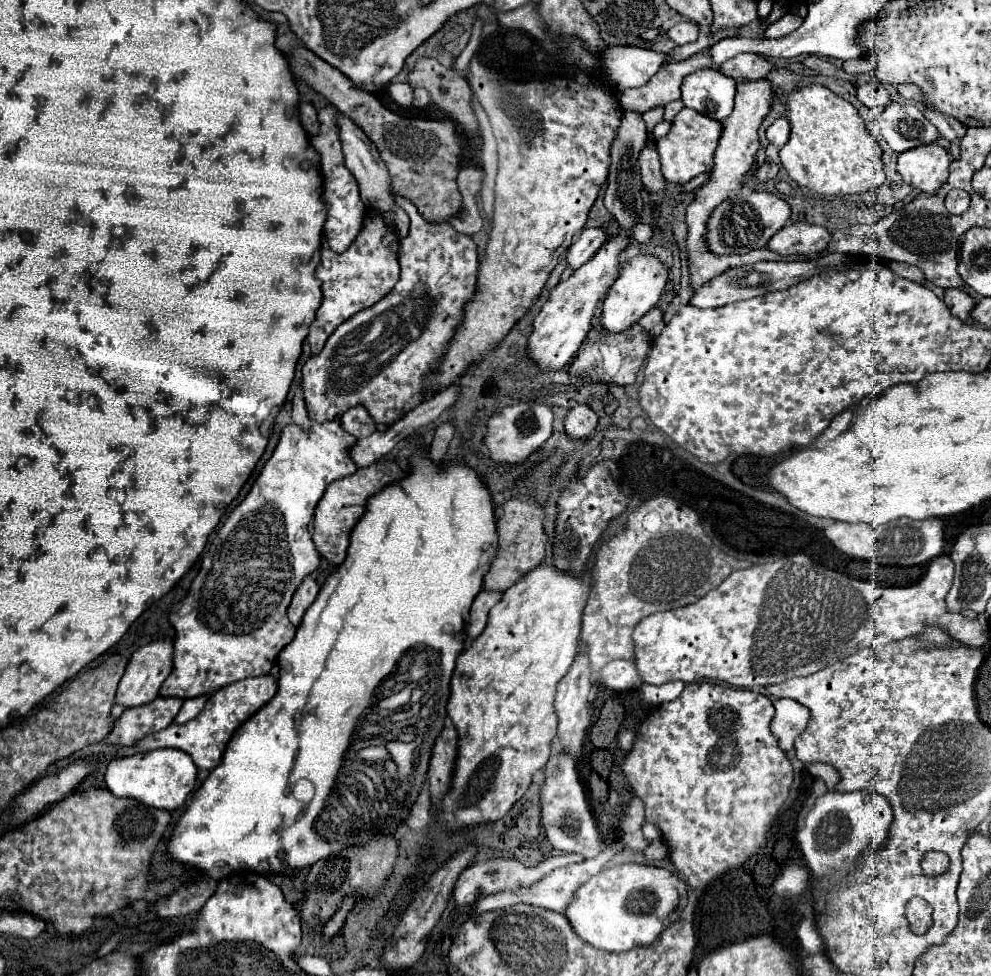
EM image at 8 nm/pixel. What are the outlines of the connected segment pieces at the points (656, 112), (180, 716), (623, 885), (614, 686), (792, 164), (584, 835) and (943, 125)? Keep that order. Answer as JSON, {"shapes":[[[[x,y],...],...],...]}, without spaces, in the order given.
{"shapes":[[[[657,107],[649,110],[647,113],[645,112],[644,114],[642,114],[642,118],[646,125],[647,135],[650,136],[648,137],[648,140],[655,141],[652,134],[653,128],[659,122],[663,121],[664,111],[664,107]]],[[[203,694],[201,698],[189,698],[189,700],[185,700],[183,706],[181,706],[181,710],[179,710],[179,713],[175,717],[174,722],[177,724],[184,724],[195,718],[195,716],[201,712],[201,708],[205,706],[207,698],[209,698],[209,696]]],[[[621,864],[605,868],[593,876],[585,886],[577,888],[577,894],[565,910],[565,918],[573,926],[573,932],[597,950],[625,952],[637,946],[649,946],[657,936],[679,918],[679,910],[685,902],[685,882],[667,868]]],[[[615,660],[605,664],[601,668],[599,680],[611,690],[633,690],[643,684],[631,660]]],[[[813,84],[789,94],[787,100],[787,118],[791,122],[791,138],[779,150],[779,158],[787,174],[801,186],[809,188],[821,196],[845,196],[845,194],[863,194],[885,182],[881,146],[871,138],[867,124],[857,114],[857,110],[843,98],[835,96],[825,86]]],[[[559,750],[549,758],[539,802],[541,802],[541,828],[551,848],[561,850],[561,852],[577,852],[577,854],[583,854],[585,858],[593,858],[601,854],[603,848],[601,848],[599,832],[595,828],[595,820],[585,800],[583,786],[575,772],[575,760],[569,752]]],[[[925,110],[925,116],[927,120],[931,120],[931,124],[939,130],[939,134],[947,140],[955,140],[955,138],[963,138],[965,136],[965,130],[959,122],[955,122],[955,118],[949,118],[945,114],[937,114],[937,110]]]]}

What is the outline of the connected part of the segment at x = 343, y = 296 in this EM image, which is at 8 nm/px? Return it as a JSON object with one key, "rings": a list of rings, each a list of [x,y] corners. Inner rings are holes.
{"rings":[[[367,212],[363,228],[347,252],[335,254],[327,246],[323,246],[321,264],[317,266],[317,278],[323,282],[323,302],[307,336],[313,354],[321,352],[325,340],[331,336],[331,332],[335,332],[339,324],[343,324],[353,314],[373,306],[373,302],[379,302],[385,294],[389,294],[389,290],[397,284],[399,278],[397,250],[397,234],[375,212]]]}

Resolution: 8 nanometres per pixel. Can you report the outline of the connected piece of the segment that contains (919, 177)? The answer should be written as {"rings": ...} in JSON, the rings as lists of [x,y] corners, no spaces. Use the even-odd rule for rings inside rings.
{"rings":[[[933,142],[899,154],[897,172],[913,188],[933,194],[945,184],[949,176],[949,164],[951,154],[947,152],[947,148]]]}

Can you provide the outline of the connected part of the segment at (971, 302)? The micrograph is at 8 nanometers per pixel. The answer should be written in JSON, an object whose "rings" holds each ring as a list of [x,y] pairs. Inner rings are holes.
{"rings":[[[955,288],[945,290],[943,302],[949,306],[951,314],[957,316],[959,320],[967,320],[969,314],[971,314],[971,310],[973,310],[973,306],[975,306],[975,298],[971,298],[967,292],[955,290]]]}

